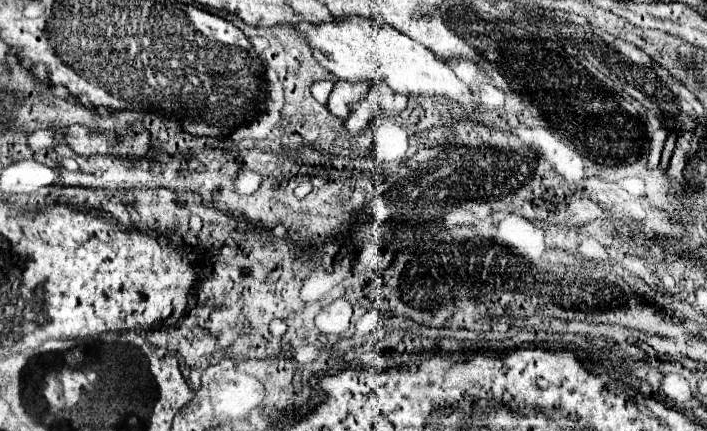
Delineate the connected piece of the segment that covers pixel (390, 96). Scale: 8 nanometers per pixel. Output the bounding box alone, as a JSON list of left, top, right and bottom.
[379,84,407,114]

